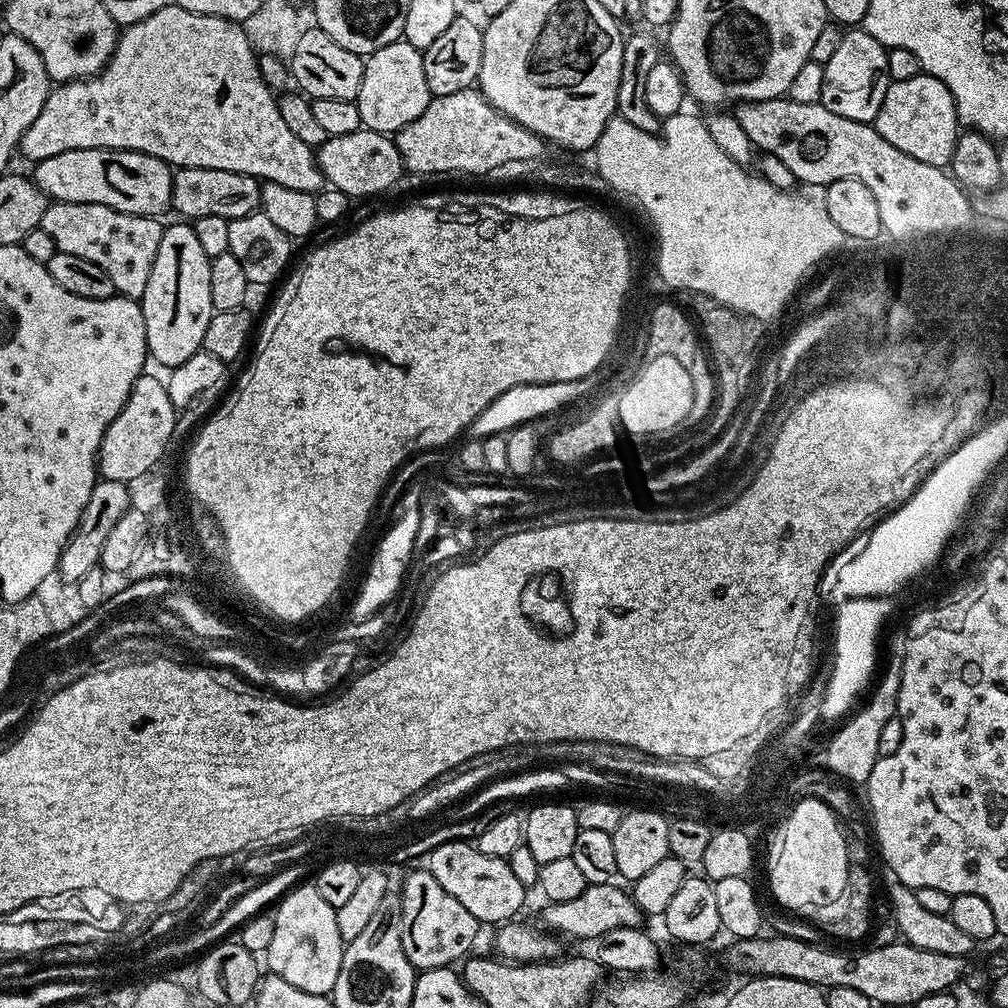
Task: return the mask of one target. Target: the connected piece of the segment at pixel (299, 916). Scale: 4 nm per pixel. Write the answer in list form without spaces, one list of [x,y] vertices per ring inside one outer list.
[[[304,882],[292,888],[275,905],[274,915],[274,938],[270,938],[266,953],[267,971],[286,978],[290,986],[298,986],[298,990],[306,990],[306,994],[328,996],[334,982],[338,982],[346,943],[338,934],[336,909],[318,894],[315,883]]]

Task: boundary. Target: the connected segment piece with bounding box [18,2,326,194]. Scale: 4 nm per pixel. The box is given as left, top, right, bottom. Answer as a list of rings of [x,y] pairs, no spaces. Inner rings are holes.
[[[170,2],[166,6],[162,6],[162,10],[154,10],[154,14],[150,14],[150,18],[139,20],[138,22],[127,25],[127,27],[125,27],[123,31],[119,33],[118,39],[116,41],[116,49],[112,51],[112,57],[108,59],[108,64],[97,75],[89,76],[86,80],[69,80],[67,82],[57,83],[55,87],[49,91],[46,102],[38,114],[38,118],[34,118],[34,122],[30,122],[30,130],[26,130],[26,134],[22,134],[18,152],[21,157],[24,155],[26,159],[32,160],[31,162],[39,162],[45,160],[46,158],[54,158],[54,154],[66,154],[66,150],[82,150],[83,148],[121,148],[122,150],[130,150],[131,152],[150,154],[162,162],[171,164],[173,169],[205,168],[206,170],[230,170],[234,174],[246,174],[247,176],[252,176],[255,178],[255,180],[259,180],[261,182],[277,184],[278,186],[287,186],[290,190],[302,190],[303,192],[311,192],[315,194],[319,192],[321,188],[325,187],[326,181],[324,179],[324,175],[322,174],[322,170],[318,165],[316,165],[316,154],[313,145],[307,144],[306,142],[301,142],[300,139],[298,139],[298,137],[296,137],[296,135],[294,135],[294,133],[288,129],[285,120],[282,119],[277,97],[275,95],[272,97],[272,95],[274,95],[273,89],[268,86],[268,84],[264,81],[262,74],[260,73],[258,52],[256,48],[253,47],[251,41],[248,40],[248,36],[243,27],[241,27],[237,21],[227,20],[226,18],[218,18],[217,16],[207,16],[206,14],[194,14],[190,10],[182,10],[182,6],[178,6],[176,3]]]

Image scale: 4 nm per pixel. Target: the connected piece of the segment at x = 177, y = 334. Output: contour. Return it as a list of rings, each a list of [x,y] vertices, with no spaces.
[[[176,222],[168,224],[162,234],[162,242],[158,242],[158,254],[154,254],[154,266],[150,270],[150,282],[146,282],[144,295],[140,297],[140,309],[146,322],[146,342],[148,355],[153,361],[164,367],[164,370],[176,368],[190,354],[201,351],[206,338],[206,326],[210,326],[213,314],[210,302],[210,266],[211,259],[202,250],[202,242],[198,242],[198,234],[194,234],[191,223]]]

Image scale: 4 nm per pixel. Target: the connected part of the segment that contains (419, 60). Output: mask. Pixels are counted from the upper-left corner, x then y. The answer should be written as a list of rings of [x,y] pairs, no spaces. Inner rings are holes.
[[[401,38],[390,42],[390,46],[382,46],[382,50],[367,57],[363,63],[361,88],[355,98],[363,127],[375,132],[395,134],[402,130],[402,126],[414,122],[422,110],[426,110],[433,95],[426,86],[424,53],[421,49],[410,46],[410,42]]]

